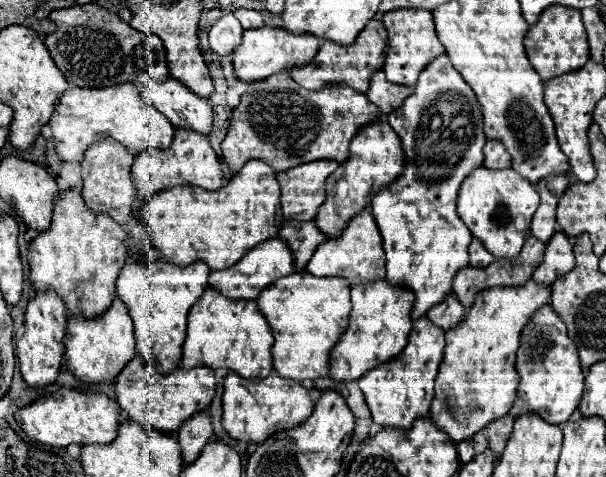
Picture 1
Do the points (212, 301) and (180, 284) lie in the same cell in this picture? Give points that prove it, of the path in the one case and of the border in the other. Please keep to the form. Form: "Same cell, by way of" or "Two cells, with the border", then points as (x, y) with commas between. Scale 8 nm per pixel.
Two cells, with the border (181, 367), (182, 348), (186, 341), (187, 317), (190, 308), (193, 308), (193, 305), (209, 285)

